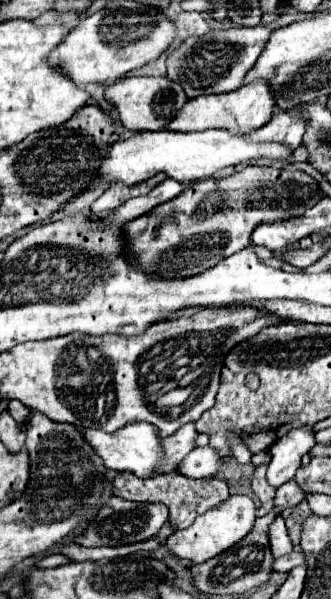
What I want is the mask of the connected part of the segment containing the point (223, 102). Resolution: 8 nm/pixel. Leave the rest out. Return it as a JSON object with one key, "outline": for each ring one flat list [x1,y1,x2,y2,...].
{"outline":[[266,79,252,81,240,89,234,89,230,93,220,93,220,95,202,95,198,99,190,99,182,111,174,117,170,127,174,131,204,131,206,127,226,127,230,131,242,131,250,133,262,125,268,123,268,119,276,111,276,101,274,101,274,91]]}

